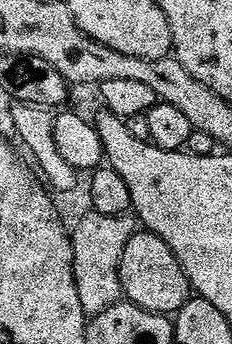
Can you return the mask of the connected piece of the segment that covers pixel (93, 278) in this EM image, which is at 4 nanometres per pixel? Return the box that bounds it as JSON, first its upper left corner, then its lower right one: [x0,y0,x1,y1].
[72,211,136,318]

